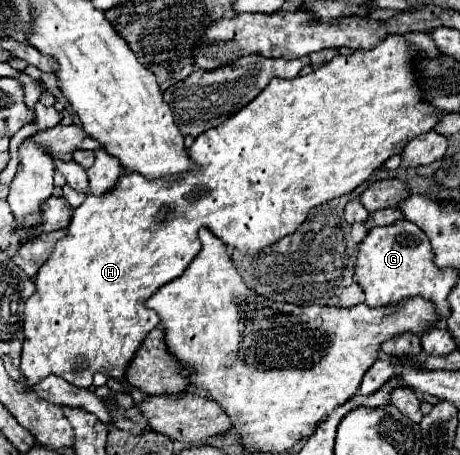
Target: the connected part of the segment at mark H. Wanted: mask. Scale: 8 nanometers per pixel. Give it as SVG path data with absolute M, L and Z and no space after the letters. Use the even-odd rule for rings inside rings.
M388 37L386 41L378 43L378 47L374 47L374 49L358 49L352 55L338 55L332 61L328 61L326 65L322 65L320 69L312 71L310 75L304 75L304 77L298 75L294 79L272 79L270 85L252 103L248 103L242 111L236 113L236 117L230 117L218 129L210 129L210 131L202 133L200 137L196 137L194 145L188 149L190 159L198 163L196 171L174 177L172 181L162 181L162 179L150 181L138 173L126 173L124 171L120 177L120 183L112 189L112 193L106 193L102 197L92 197L92 195L86 197L86 201L74 209L72 223L68 227L68 235L56 243L54 253L38 271L38 275L34 279L36 281L36 293L26 301L26 313L24 313L26 315L24 317L24 337L26 339L24 339L24 347L22 347L20 373L26 379L28 387L38 385L48 375L60 375L70 385L88 389L92 385L92 375L96 371L104 371L108 377L122 381L126 375L126 369L128 369L128 361L132 361L132 357L136 355L140 341L144 341L144 337L160 323L160 317L144 305L146 299L150 295L154 295L162 285L166 285L172 279L176 279L178 275L182 275L184 269L190 265L190 261L198 255L198 251L200 251L198 229L200 227L208 227L208 229L216 231L218 239L222 239L230 247L236 247L242 253L250 253L250 255L258 253L266 245L272 245L278 239L294 233L298 229L298 225L304 223L304 219L312 207L322 205L334 197L352 193L358 185L362 185L372 175L374 169L382 167L392 155L402 153L402 149L408 145L410 139L432 131L434 125L444 115L444 111L436 109L434 105L430 105L426 101L426 97L422 97L424 91L418 87L416 73L412 73L412 57L416 57L416 53L420 53L420 51L416 47L412 47L404 37ZM160 209L172 209L172 211L168 211L168 219L164 223L156 223L156 215Z

